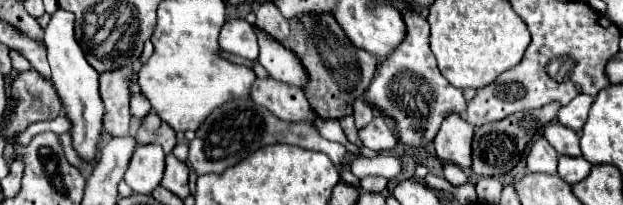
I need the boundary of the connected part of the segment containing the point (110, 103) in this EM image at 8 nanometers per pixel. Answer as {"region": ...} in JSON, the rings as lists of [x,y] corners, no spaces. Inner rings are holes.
{"region":[[[132,66],[100,74],[100,94],[104,102],[102,124],[112,136],[130,136],[130,74]]]}

